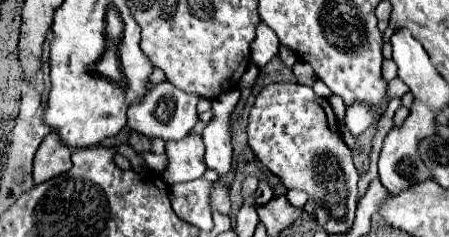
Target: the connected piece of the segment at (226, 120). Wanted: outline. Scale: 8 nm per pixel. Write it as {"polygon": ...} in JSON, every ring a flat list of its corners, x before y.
{"polygon":[[227,90,213,98,213,118,203,130,203,142,209,150,207,164,227,164,227,176,233,170,233,144,231,144,231,112,239,102,239,90]]}

